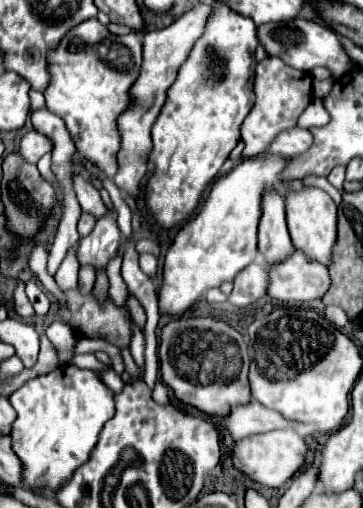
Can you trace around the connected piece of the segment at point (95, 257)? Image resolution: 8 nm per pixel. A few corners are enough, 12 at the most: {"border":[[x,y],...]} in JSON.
{"border":[[108,192],[100,195],[108,207],[88,237],[80,239],[80,267],[106,271],[118,255],[122,233]]}

